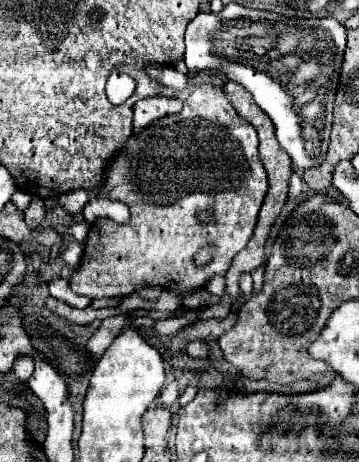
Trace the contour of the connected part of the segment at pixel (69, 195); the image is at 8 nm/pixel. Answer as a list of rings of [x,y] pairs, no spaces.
[[[75,189],[75,191],[67,191],[67,193],[61,193],[59,197],[57,197],[57,201],[59,201],[59,205],[67,211],[67,213],[79,213],[79,211],[83,211],[83,207],[85,207],[85,203],[89,201],[89,195],[87,195],[87,191],[85,189]]]

